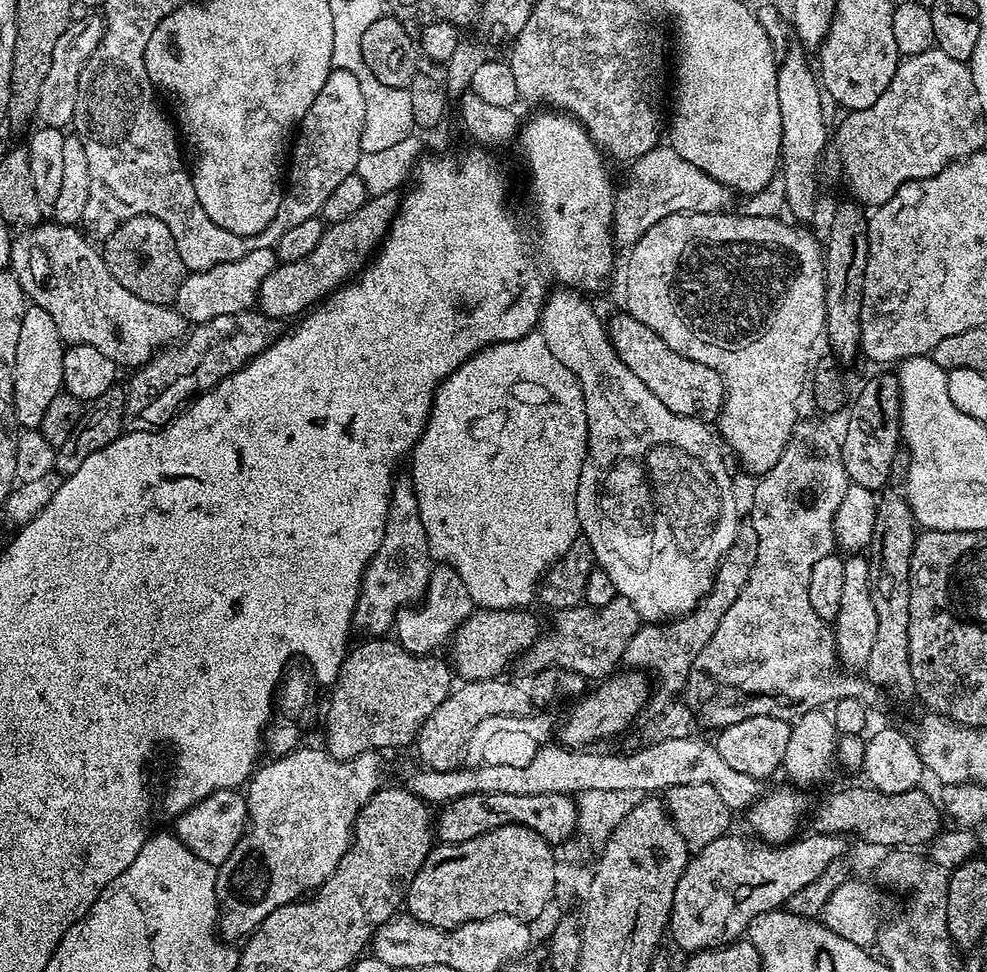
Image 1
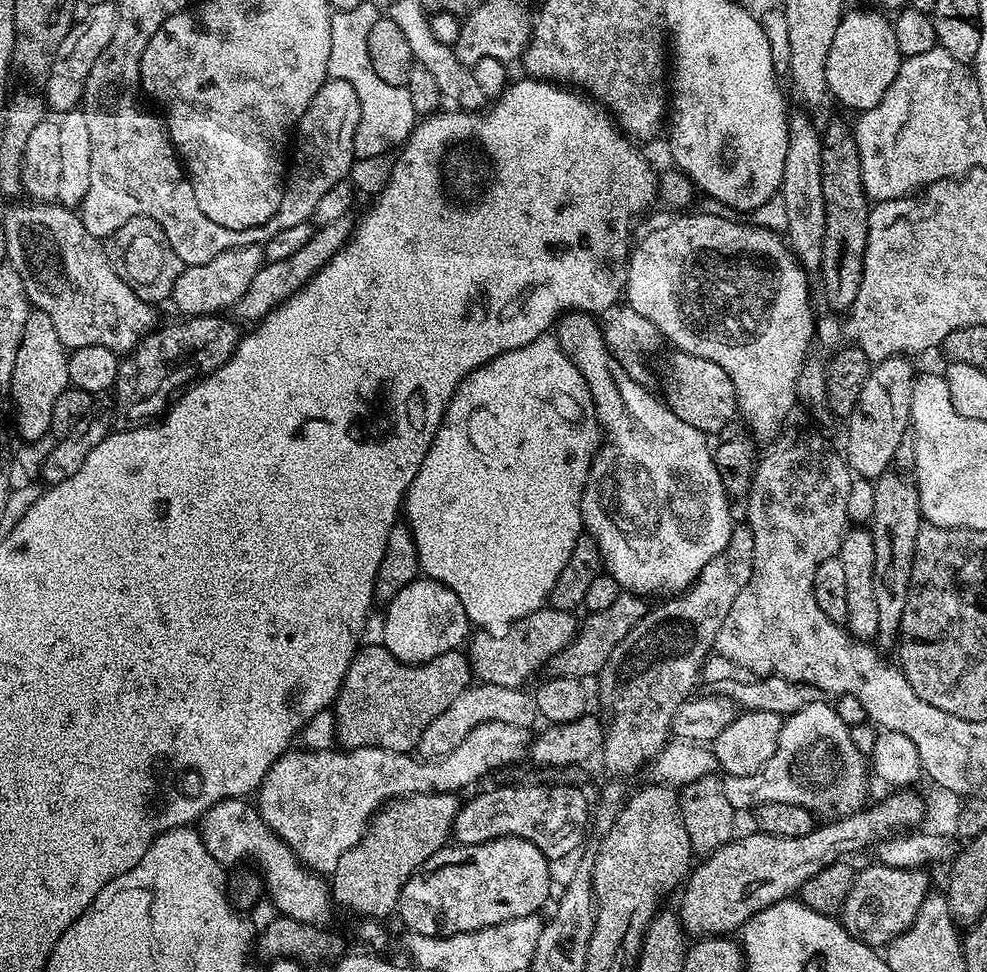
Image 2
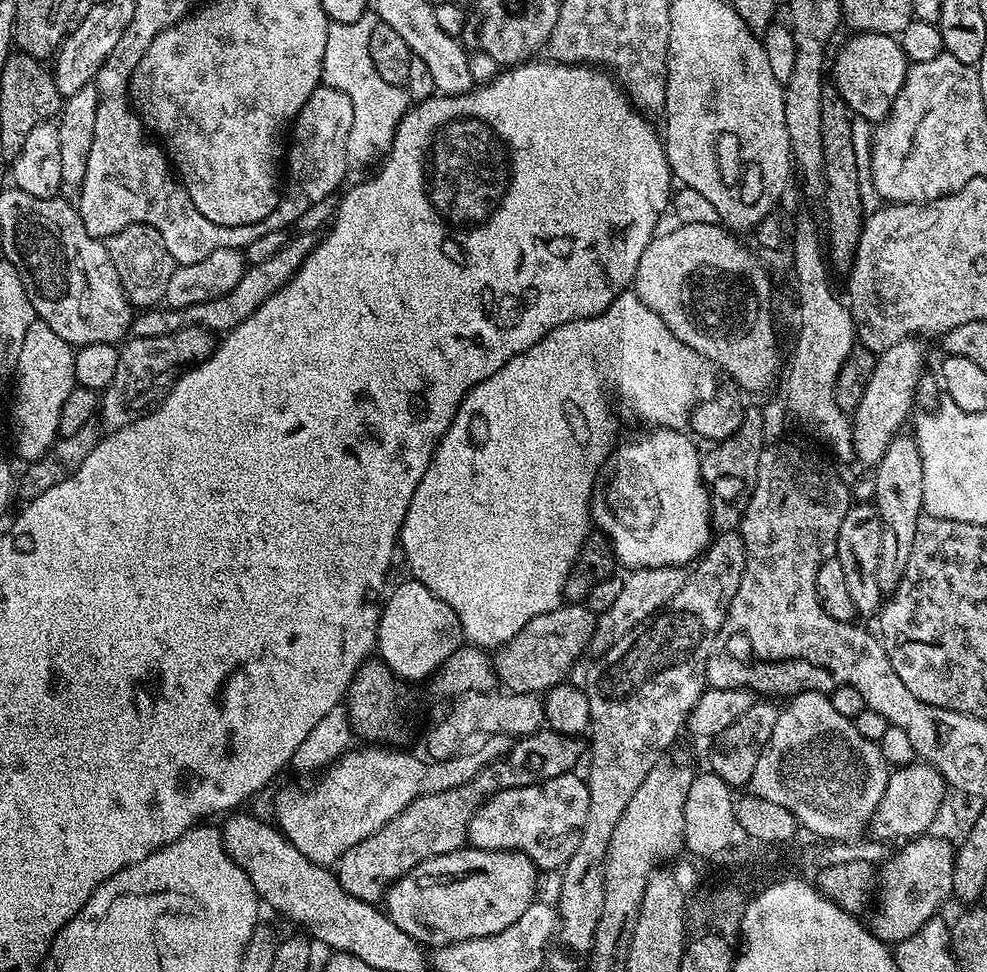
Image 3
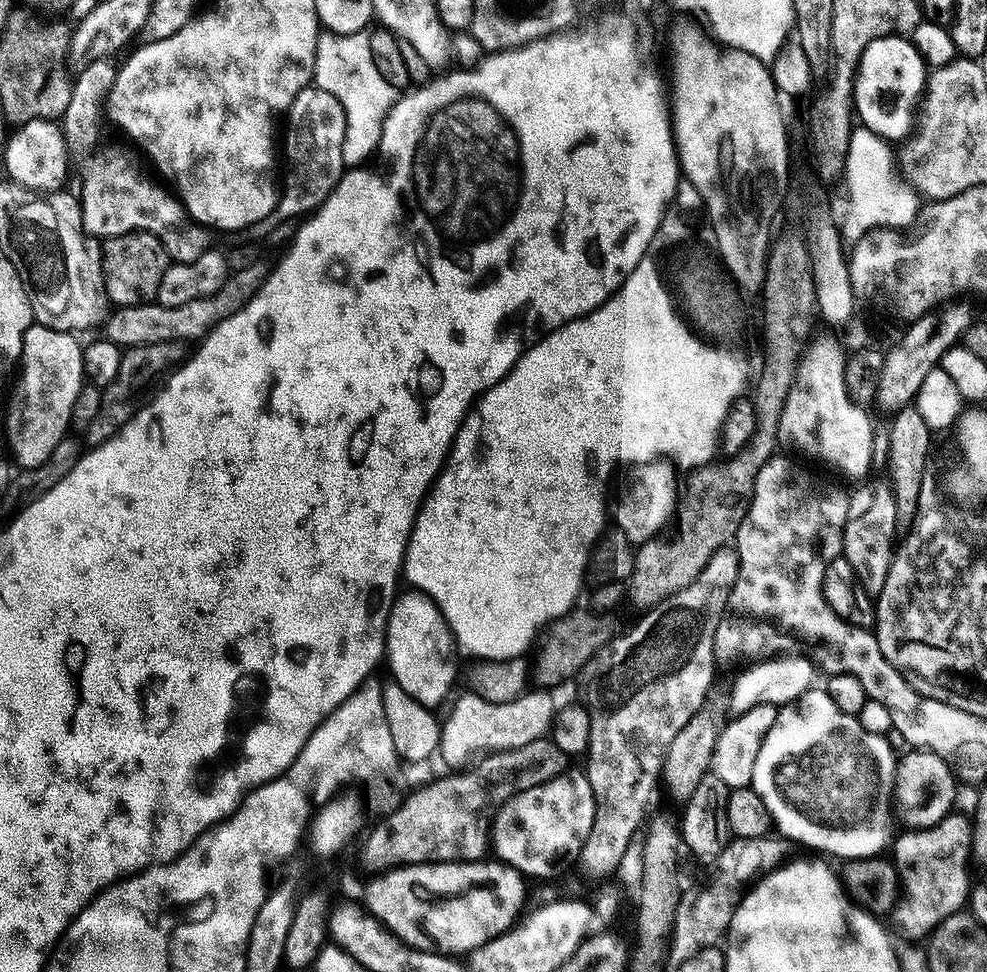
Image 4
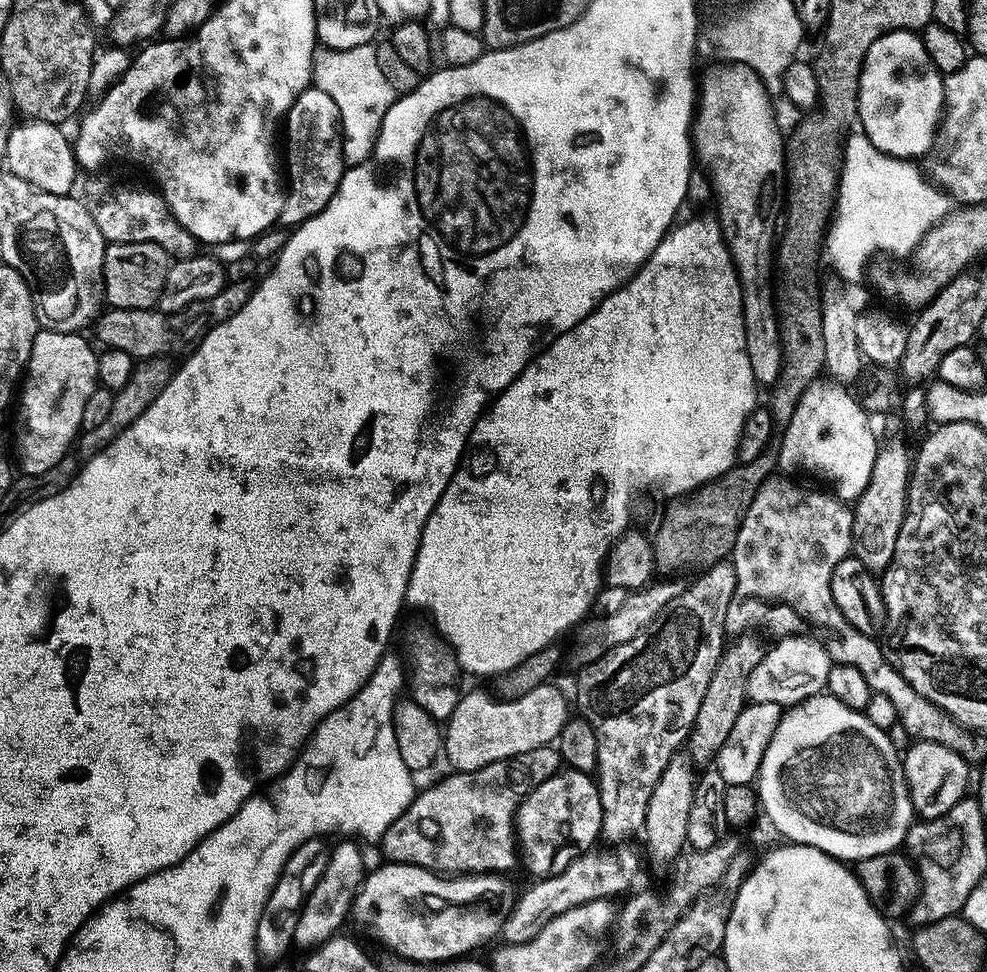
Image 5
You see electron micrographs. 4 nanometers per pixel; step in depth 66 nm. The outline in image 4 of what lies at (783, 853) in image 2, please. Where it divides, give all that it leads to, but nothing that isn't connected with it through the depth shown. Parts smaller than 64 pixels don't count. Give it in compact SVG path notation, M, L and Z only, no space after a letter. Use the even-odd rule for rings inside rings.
M908 750L899 757L896 765L894 812L908 830L929 828L942 822L953 811L958 781L946 761L938 754L923 750ZM908 752L908 753L907 753ZM905 754L905 756L903 756Z

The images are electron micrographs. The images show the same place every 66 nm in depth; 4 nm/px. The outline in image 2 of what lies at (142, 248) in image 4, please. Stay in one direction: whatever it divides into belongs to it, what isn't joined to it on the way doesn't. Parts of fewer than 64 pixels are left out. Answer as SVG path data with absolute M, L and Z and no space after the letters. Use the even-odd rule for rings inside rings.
M136 216L127 220L120 229L110 237L110 259L112 268L147 304L159 305L159 300L167 301L174 290L174 282L178 282L178 274L182 265L178 254L170 246L166 234L149 216Z

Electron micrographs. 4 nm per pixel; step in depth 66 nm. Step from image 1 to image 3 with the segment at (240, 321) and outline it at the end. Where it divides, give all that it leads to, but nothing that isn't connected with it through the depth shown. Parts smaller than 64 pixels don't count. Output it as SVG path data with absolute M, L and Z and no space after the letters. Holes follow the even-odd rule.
M198 324L174 330L174 334L161 334L158 338L132 336L125 339L114 378L102 393L102 407L98 416L101 421L104 419L103 431L108 434L117 432L147 416L189 368L210 359L213 351L213 333Z

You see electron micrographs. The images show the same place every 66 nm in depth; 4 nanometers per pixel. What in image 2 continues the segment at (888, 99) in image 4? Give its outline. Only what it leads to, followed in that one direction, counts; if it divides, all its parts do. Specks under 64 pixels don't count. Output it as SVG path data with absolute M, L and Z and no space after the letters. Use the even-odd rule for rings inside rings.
M845 11L834 34L834 42L830 42L830 58L826 58L829 93L833 97L836 95L846 107L856 108L857 113L882 102L882 94L890 90L890 82L894 82L902 59L894 38L893 21L889 17L887 20L883 11L863 11Z

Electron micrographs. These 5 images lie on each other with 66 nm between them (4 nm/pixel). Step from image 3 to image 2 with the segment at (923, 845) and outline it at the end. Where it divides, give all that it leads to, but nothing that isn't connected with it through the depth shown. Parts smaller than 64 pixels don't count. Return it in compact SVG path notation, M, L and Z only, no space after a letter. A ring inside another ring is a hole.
M877 862L870 864L869 868L861 872L859 869L853 875L850 894L846 894L838 919L854 938L880 950L912 925L922 902L928 897L930 885L923 867L895 868Z

